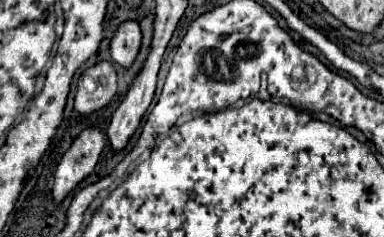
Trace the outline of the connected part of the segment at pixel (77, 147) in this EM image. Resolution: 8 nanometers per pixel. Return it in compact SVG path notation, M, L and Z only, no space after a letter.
M98 126L86 128L74 138L72 146L66 150L60 164L56 166L56 178L52 188L54 202L62 202L66 194L76 188L76 184L80 184L88 174L94 172L104 144L106 134Z

